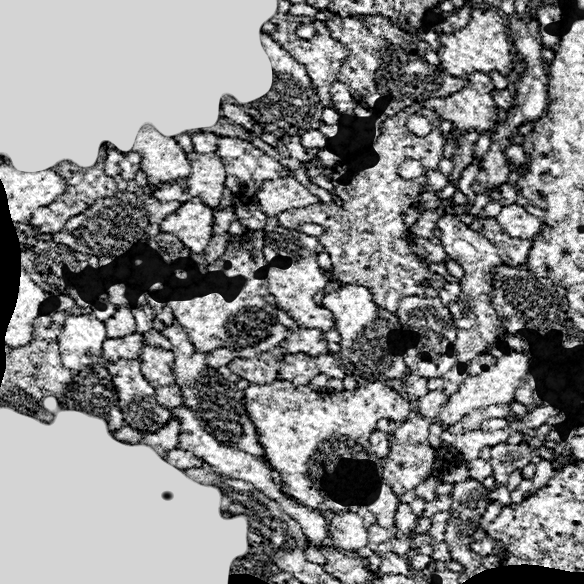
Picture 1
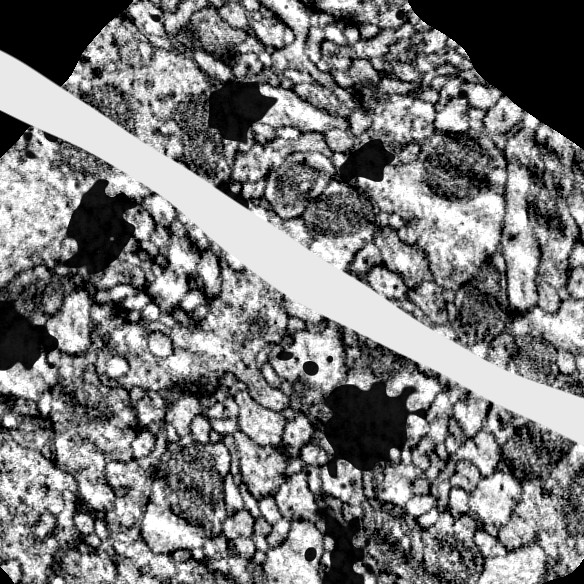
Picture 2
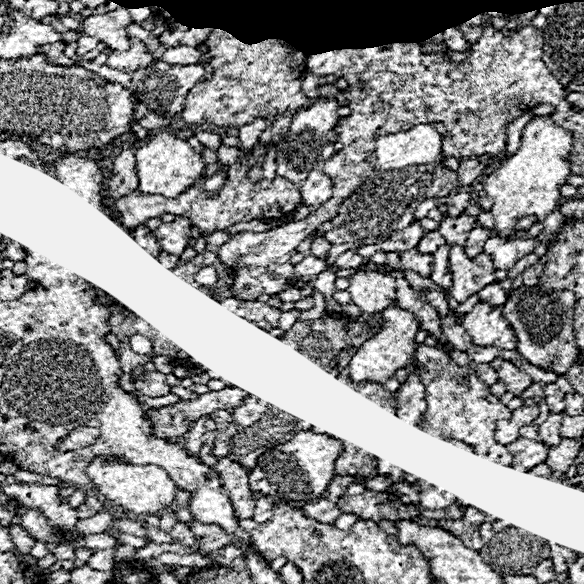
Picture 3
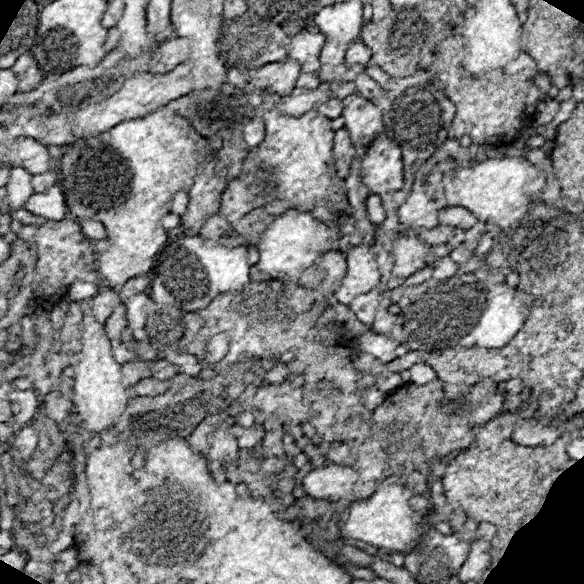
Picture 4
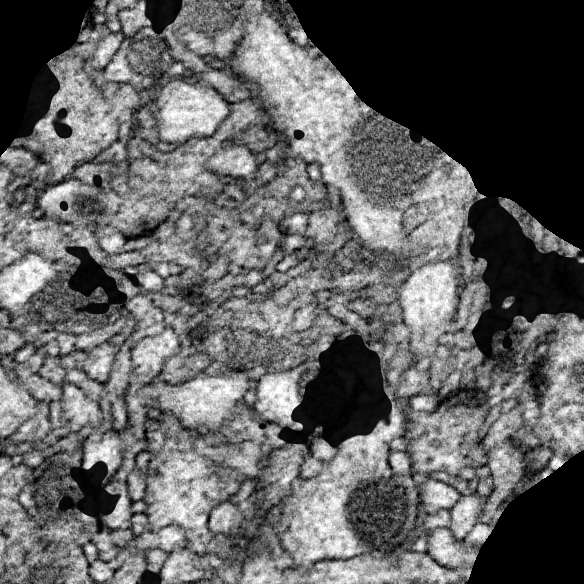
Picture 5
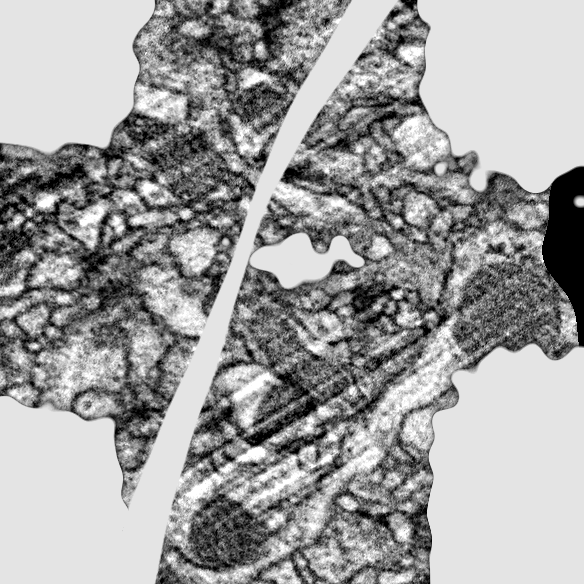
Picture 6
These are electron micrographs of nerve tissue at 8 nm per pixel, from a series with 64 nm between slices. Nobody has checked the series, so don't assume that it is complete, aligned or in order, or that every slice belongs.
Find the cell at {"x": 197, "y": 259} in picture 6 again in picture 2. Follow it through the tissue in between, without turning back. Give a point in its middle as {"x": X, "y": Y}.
{"x": 264, "y": 425}

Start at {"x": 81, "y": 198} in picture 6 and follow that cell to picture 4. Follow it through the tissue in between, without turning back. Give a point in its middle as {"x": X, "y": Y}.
{"x": 457, "y": 216}

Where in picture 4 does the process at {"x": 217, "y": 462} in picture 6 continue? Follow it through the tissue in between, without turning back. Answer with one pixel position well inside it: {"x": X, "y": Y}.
{"x": 178, "y": 206}

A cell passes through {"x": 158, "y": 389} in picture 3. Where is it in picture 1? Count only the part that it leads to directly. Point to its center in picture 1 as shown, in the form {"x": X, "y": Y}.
{"x": 518, "y": 223}

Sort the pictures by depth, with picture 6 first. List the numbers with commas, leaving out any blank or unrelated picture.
6, 3, 5, 4, 2, 1

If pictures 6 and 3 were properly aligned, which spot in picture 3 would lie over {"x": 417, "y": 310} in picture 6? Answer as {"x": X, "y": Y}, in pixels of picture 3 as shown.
{"x": 146, "y": 382}

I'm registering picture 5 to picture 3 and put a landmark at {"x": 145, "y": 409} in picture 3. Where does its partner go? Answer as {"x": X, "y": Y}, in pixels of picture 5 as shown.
{"x": 351, "y": 243}

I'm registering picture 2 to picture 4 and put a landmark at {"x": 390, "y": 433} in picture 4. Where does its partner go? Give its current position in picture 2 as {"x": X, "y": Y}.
{"x": 96, "y": 397}

